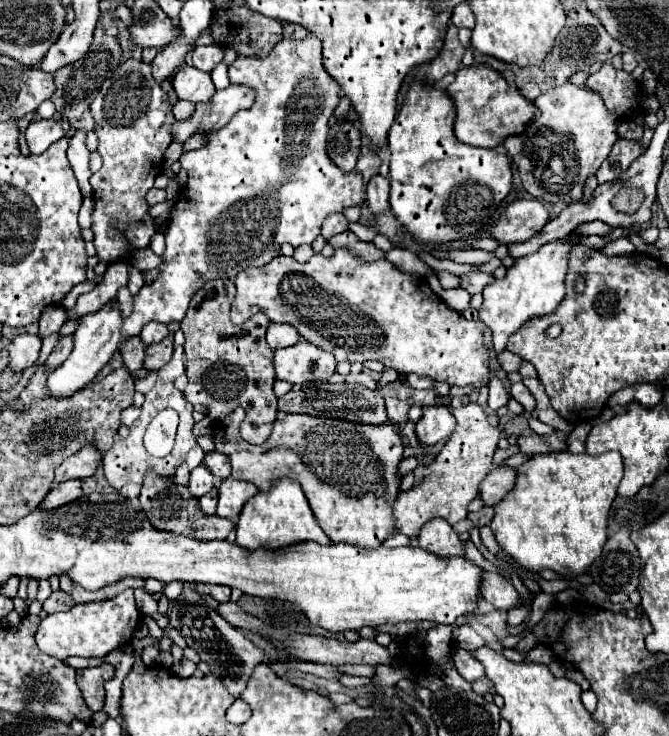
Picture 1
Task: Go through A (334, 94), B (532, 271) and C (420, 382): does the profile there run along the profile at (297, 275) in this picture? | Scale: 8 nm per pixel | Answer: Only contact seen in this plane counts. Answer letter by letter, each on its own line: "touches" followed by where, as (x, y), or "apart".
A: touches (256, 266)
B: touches (482, 322)
C: touches (422, 375)

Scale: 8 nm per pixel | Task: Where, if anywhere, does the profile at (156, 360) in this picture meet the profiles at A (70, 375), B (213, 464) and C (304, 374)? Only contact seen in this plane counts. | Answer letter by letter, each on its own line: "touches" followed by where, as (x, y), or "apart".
A: apart
B: apart
C: apart

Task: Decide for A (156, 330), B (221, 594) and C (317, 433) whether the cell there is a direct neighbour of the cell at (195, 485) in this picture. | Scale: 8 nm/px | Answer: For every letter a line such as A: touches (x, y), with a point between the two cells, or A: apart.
A: apart
B: apart
C: apart

